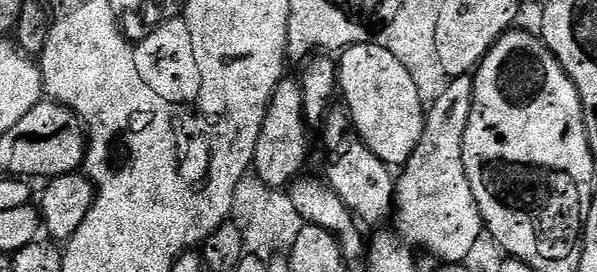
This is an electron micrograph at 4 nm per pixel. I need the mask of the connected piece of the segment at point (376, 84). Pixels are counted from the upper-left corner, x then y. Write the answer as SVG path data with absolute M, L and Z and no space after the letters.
M375 43L351 45L342 50L337 61L342 104L351 116L351 124L365 147L388 167L406 166L417 143L421 143L423 128L427 122L425 101L419 90L420 82L397 55L385 51Z

